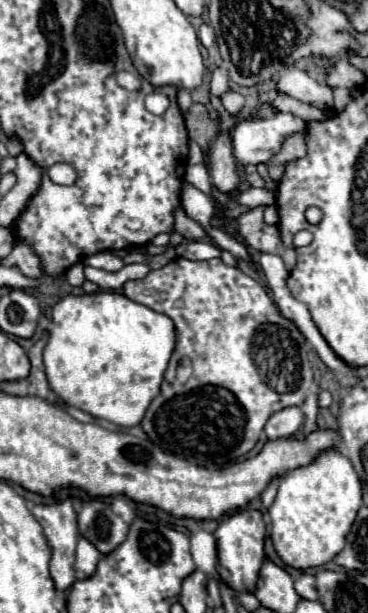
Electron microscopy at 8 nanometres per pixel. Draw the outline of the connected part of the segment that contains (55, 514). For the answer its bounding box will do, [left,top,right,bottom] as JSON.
[32,500,78,590]

